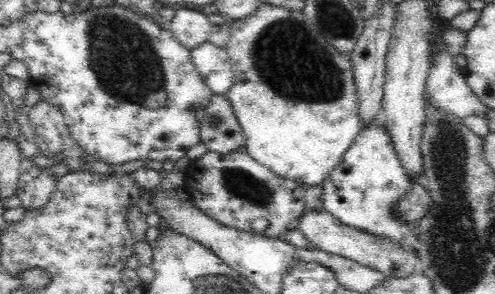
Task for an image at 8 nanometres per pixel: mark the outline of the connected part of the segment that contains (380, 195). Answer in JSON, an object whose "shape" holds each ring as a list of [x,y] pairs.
{"shape":[[[383,125],[362,128],[353,145],[345,152],[339,167],[322,183],[324,209],[341,223],[368,231],[373,235],[392,237],[393,241],[414,249],[417,238],[413,225],[395,220],[391,205],[411,187],[411,178],[401,168],[398,156],[393,152],[391,138]]]}

